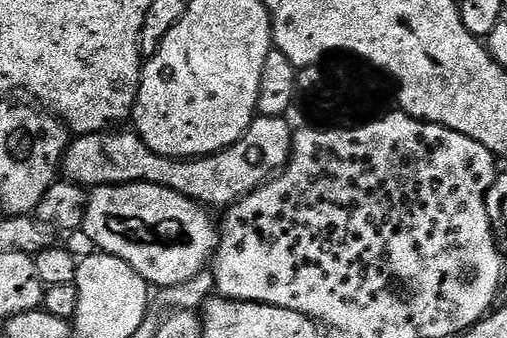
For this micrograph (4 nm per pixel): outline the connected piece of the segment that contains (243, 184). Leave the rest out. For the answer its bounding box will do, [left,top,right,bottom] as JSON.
[61,117,293,209]

